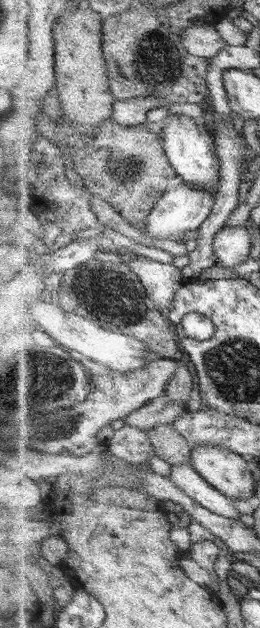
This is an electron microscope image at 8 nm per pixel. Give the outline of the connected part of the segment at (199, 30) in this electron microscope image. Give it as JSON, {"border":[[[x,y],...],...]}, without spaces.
{"border":[[[214,24],[196,25],[183,31],[183,45],[197,58],[211,59],[227,46],[227,41],[215,29]]]}

